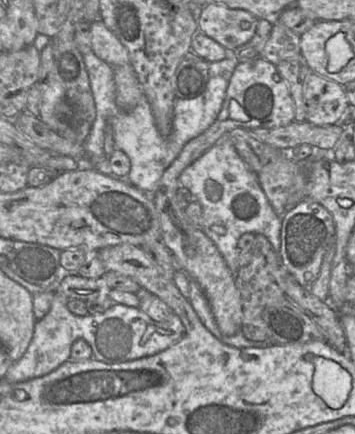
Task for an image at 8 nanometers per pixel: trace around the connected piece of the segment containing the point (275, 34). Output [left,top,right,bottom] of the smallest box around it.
[260,21,301,65]

